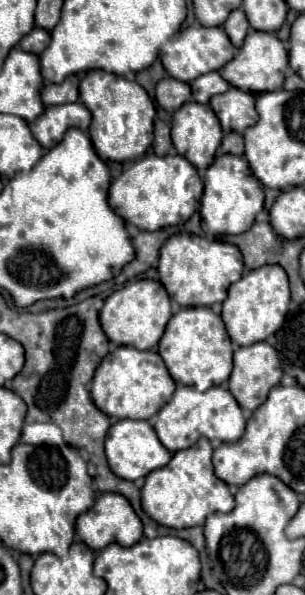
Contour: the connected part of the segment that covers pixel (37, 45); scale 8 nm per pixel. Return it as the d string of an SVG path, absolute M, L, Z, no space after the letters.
M34 28L28 36L24 36L20 40L20 48L26 50L26 52L32 52L32 54L40 54L48 46L48 40L50 40L50 32L48 30Z

